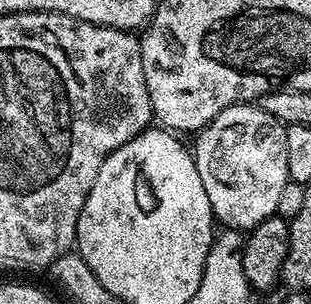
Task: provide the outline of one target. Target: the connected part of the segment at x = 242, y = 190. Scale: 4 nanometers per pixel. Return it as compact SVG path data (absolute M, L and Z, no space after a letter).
M248 102L237 103L224 109L197 132L195 139L198 140L195 141L194 147L192 143L194 164L200 173L200 181L204 181L204 193L208 193L215 220L223 228L249 233L256 225L276 214L280 205L280 192L284 190L284 185L290 182L286 128L287 124L272 117L272 113L268 113L260 105Z

